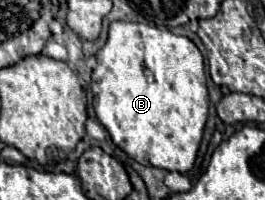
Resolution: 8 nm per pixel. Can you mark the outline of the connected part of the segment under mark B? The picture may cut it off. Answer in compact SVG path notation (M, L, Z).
M112 21L108 29L106 45L96 53L98 65L92 73L94 111L98 121L108 129L114 145L118 145L132 159L142 165L188 173L194 165L198 145L202 141L204 123L210 105L206 89L204 59L198 47L182 35L174 35L165 27L151 23L126 23Z

